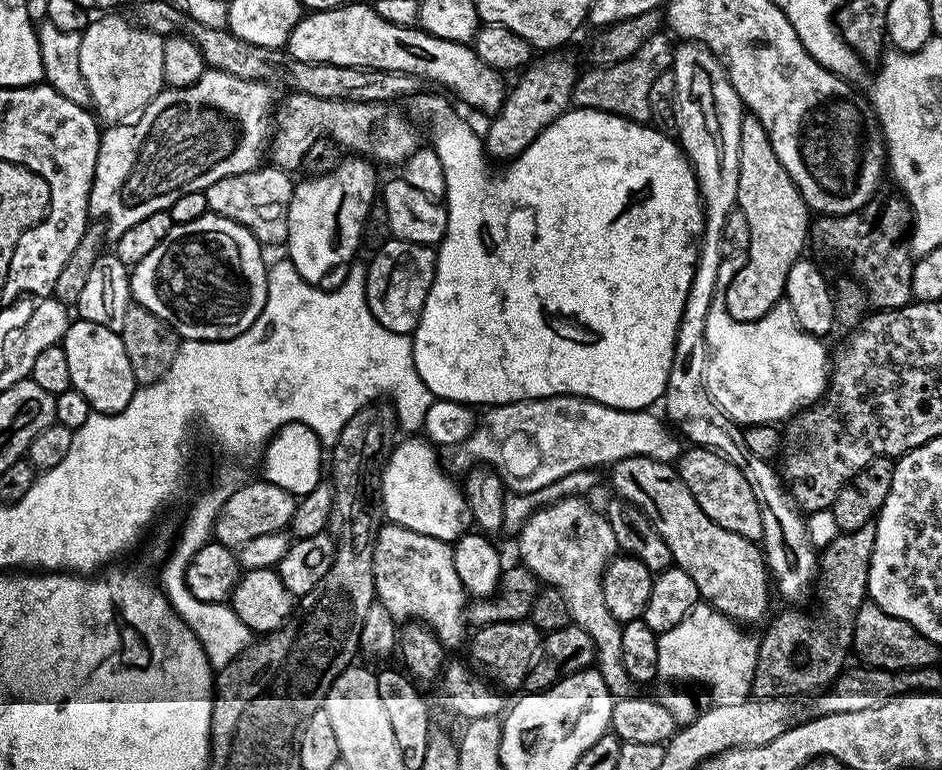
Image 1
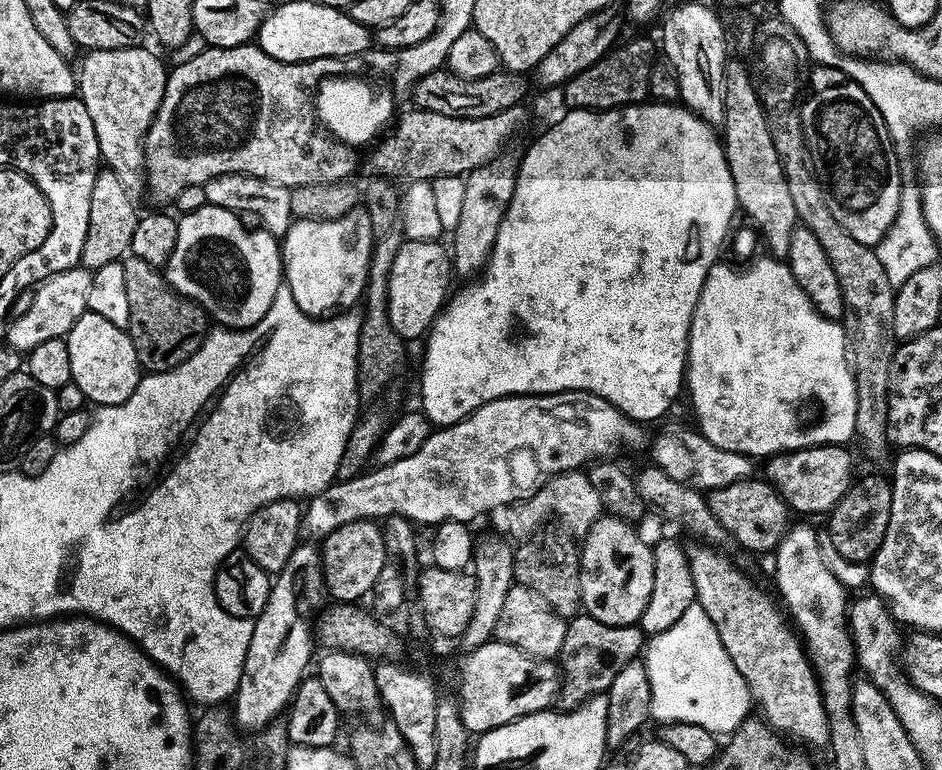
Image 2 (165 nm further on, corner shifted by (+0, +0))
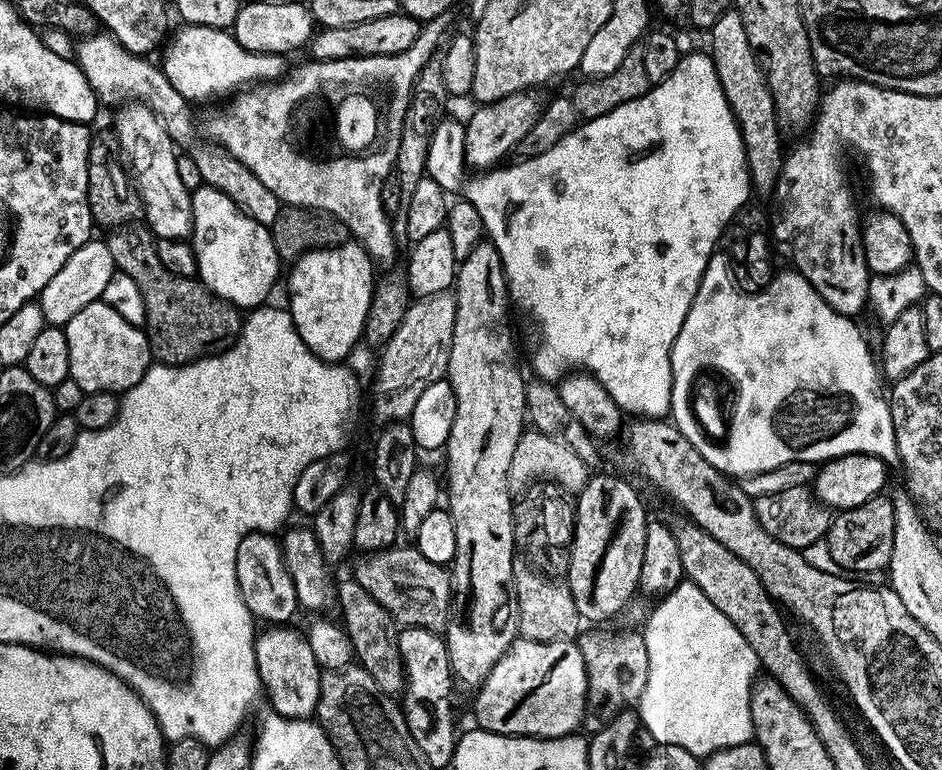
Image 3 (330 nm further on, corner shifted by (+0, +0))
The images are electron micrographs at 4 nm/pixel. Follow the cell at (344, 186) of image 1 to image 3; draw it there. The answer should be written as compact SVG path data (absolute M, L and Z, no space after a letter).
M355 242L335 244L333 248L315 248L313 252L302 254L291 265L292 273L288 276L288 301L286 301L286 307L292 314L292 321L298 330L298 334L302 338L302 342L306 342L308 349L310 349L310 351L312 351L318 358L322 358L323 360L327 360L329 362L347 361L349 359L347 356L351 354L352 347L354 347L358 342L361 343L364 334L366 314L370 310L370 302L372 301L372 289L374 287L374 279L372 280L372 267L374 267L374 261L372 257L369 256L368 251L366 251L362 245Z

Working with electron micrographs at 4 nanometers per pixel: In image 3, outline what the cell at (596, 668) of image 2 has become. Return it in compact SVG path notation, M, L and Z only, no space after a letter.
M581 631L578 643L582 650L582 662L586 662L588 693L584 703L585 733L602 730L619 712L631 709L637 703L646 686L648 677L648 655L646 642L636 632L588 632Z

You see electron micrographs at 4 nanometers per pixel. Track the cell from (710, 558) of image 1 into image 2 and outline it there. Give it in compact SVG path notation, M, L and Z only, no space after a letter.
M692 542L692 545L687 545L686 551L690 574L694 574L696 603L702 606L702 610L706 610L706 614L710 614L710 622L714 622L718 630L718 638L722 638L722 646L726 646L730 662L734 662L738 674L742 674L747 682L748 695L754 701L755 707L756 704L760 707L759 715L775 732L779 732L789 741L801 740L812 748L820 748L823 744L825 747L830 737L824 697L820 695L820 682L801 639L790 627L785 613L781 609L780 613L775 602L750 577L744 576L743 570L730 557L723 556L719 547L709 546L704 542Z

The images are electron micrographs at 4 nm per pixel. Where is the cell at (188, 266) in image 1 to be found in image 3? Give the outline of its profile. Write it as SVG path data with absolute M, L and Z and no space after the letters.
M201 186L192 192L192 234L196 276L204 287L241 310L261 307L280 276L282 261L269 225L254 222L222 190Z

